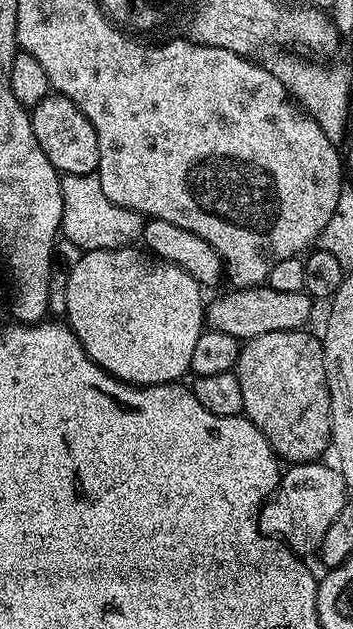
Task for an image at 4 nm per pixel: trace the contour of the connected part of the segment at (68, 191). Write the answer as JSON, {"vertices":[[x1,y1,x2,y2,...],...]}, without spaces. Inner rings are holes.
{"vertices":[[67,175,61,180,63,211,60,234,69,238,78,248,78,252,98,251,99,249,115,249,116,247,127,247,136,244,142,238,145,230,146,220,143,216,131,209,123,209,111,201,103,193,101,185,91,185,83,187,81,185,81,175]]}

